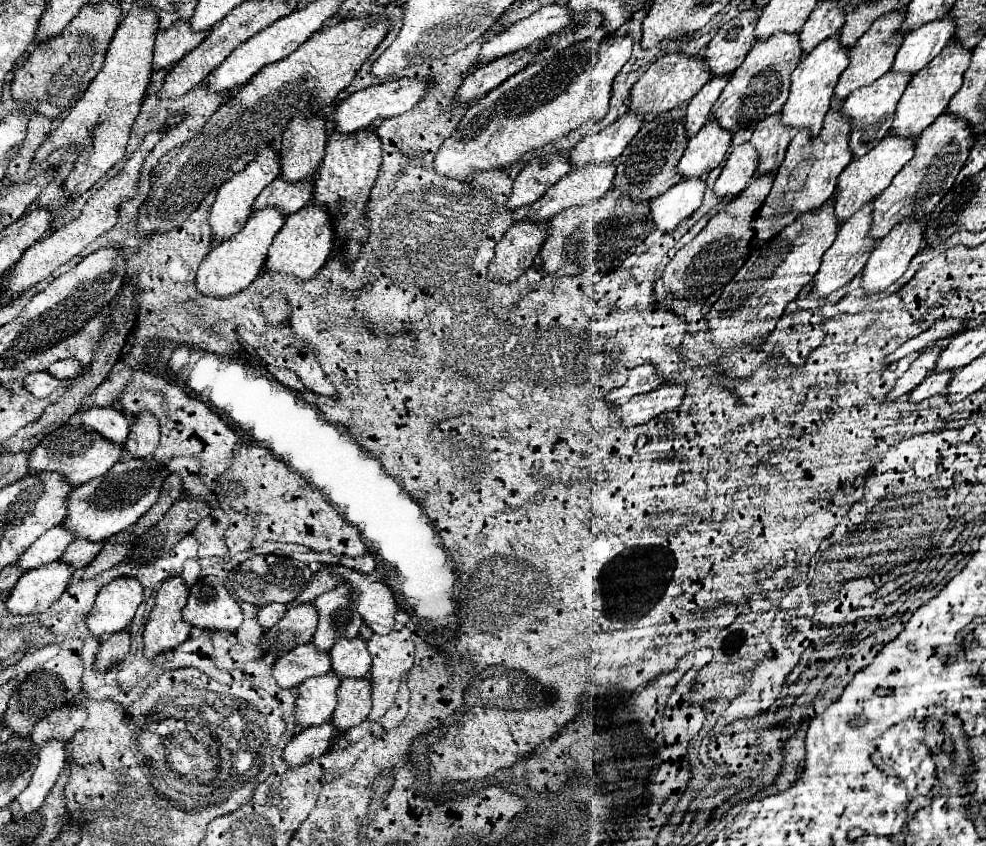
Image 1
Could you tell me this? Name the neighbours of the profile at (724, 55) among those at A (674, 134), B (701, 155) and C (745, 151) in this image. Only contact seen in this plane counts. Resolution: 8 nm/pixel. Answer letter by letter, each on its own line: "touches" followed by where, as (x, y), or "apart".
A: apart
B: apart
C: apart

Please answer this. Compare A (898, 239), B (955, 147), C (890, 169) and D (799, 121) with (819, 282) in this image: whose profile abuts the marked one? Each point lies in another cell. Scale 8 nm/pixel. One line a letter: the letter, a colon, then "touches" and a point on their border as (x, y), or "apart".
A: touches (868, 257)
B: touches (870, 225)
C: touches (855, 212)
D: apart

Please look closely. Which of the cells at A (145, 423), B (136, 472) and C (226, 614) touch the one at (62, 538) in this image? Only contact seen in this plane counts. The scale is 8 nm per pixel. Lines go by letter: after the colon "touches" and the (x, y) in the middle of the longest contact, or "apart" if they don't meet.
A: apart
B: touches (68, 529)
C: apart

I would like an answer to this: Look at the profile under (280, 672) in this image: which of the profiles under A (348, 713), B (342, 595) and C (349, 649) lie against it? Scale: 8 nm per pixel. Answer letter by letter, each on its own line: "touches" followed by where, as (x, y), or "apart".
A: apart
B: touches (315, 649)
C: touches (330, 661)

